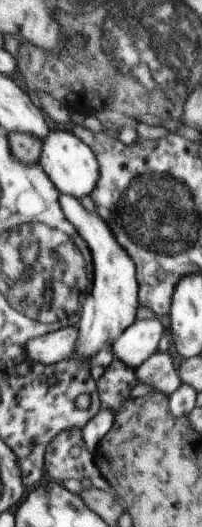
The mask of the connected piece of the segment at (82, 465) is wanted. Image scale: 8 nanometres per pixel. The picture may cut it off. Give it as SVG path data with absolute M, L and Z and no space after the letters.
M84 429L65 430L57 436L49 446L46 455L46 470L56 482L69 480L93 480L96 488L111 490L122 500L119 492L111 486L99 466L95 463L95 455L85 442Z

